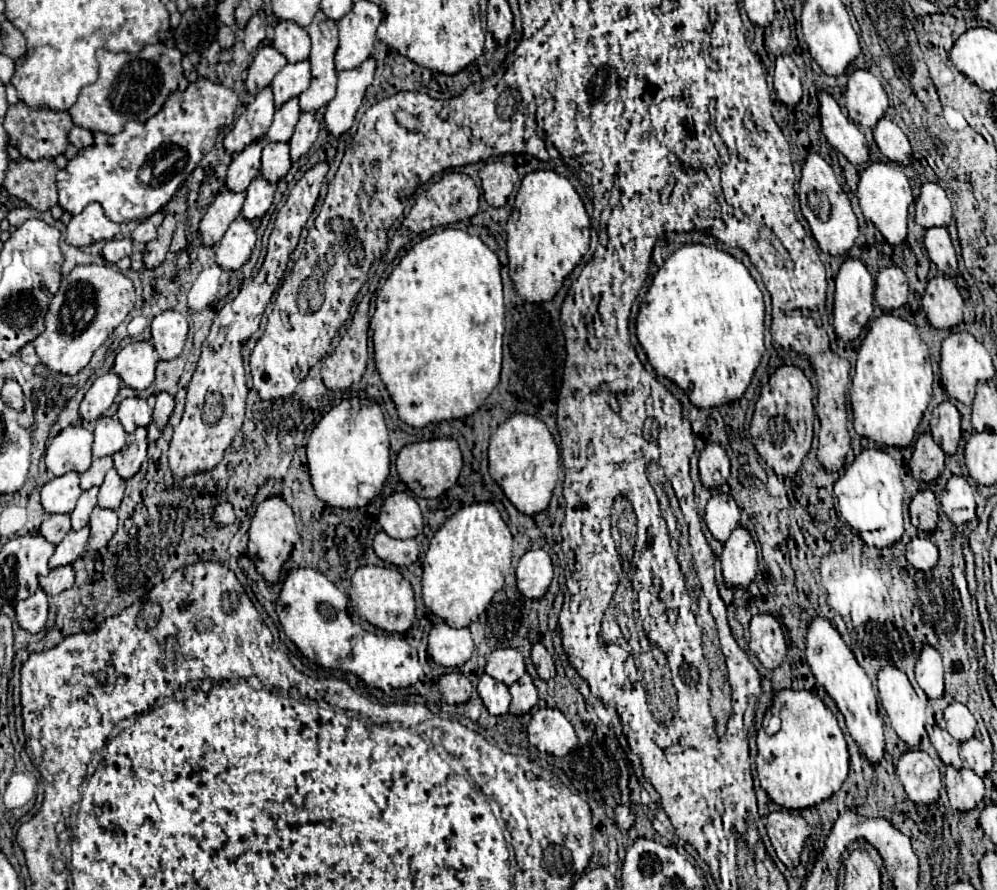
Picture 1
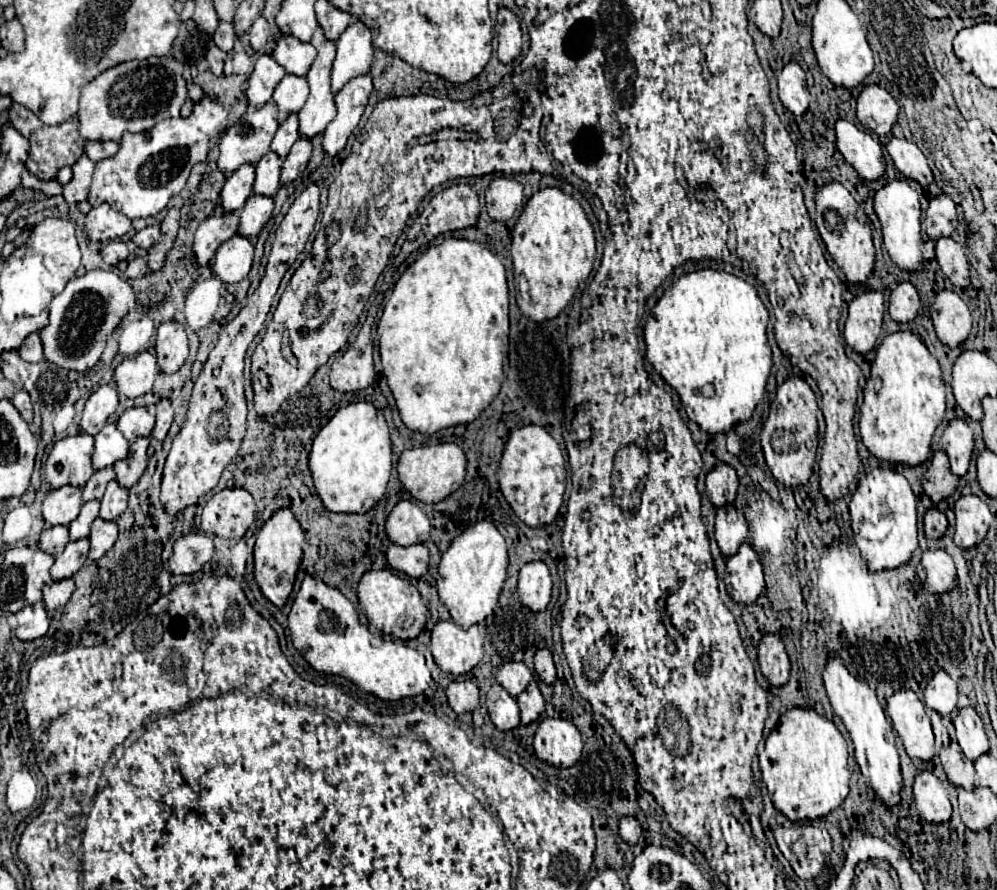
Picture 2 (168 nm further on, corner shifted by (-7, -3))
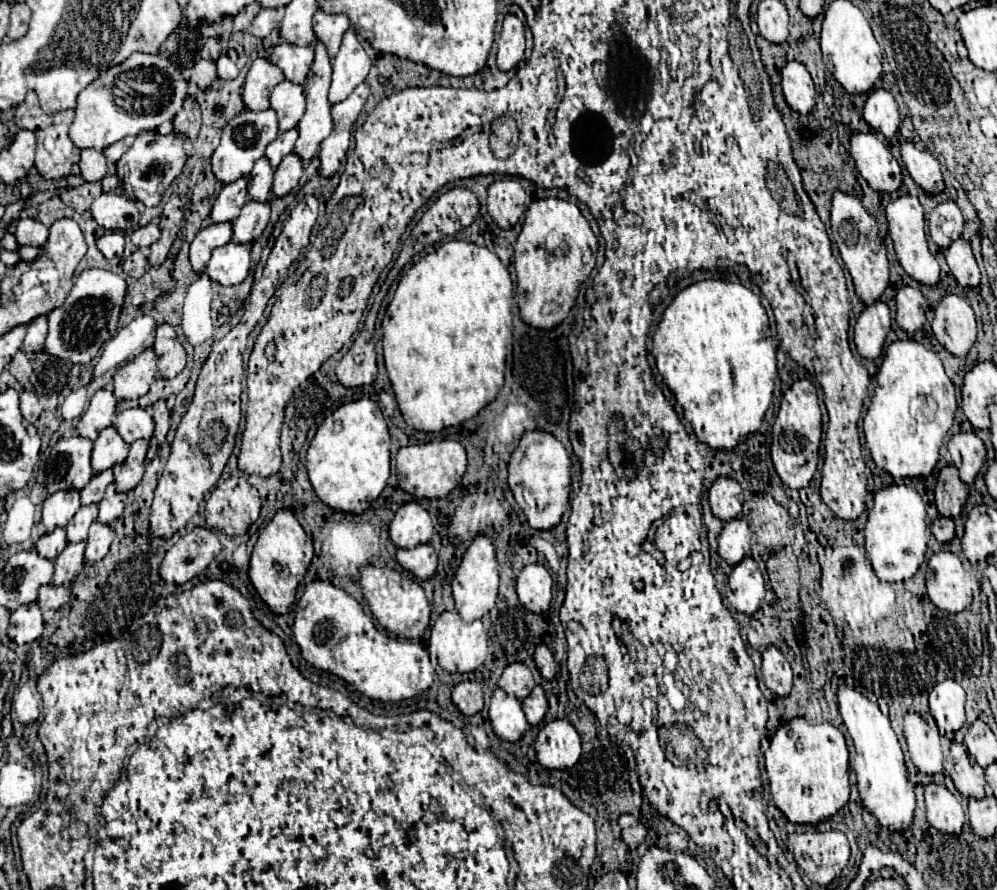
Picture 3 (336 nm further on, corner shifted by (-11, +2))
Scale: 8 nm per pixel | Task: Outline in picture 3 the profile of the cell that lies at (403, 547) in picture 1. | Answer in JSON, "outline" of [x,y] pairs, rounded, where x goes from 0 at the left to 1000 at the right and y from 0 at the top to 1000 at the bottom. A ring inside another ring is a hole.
{"outline":[[[429,610],[419,612],[415,617],[399,615],[397,628],[407,642],[411,642],[419,651],[429,651],[437,642],[437,621]]]}

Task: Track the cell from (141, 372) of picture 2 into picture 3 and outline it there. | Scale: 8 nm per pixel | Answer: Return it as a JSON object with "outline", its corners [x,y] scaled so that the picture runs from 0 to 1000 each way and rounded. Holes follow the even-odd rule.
{"outline":[[[144,392],[140,399],[118,412],[114,419],[114,444],[118,448],[138,448],[146,444],[156,426],[156,406],[154,392]]]}

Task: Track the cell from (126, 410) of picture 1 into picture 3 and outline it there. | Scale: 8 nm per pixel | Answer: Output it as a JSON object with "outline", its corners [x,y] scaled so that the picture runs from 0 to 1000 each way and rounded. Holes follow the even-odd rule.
{"outline":[[[126,460],[116,466],[114,480],[126,498],[134,498],[136,493],[150,493],[154,487],[154,471],[146,460]]]}

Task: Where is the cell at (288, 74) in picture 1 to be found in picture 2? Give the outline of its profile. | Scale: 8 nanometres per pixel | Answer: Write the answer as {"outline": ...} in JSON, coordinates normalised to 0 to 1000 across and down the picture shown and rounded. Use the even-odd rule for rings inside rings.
{"outline":[[[287,83],[281,90],[281,94],[279,94],[279,99],[275,101],[275,108],[273,108],[273,112],[279,119],[279,135],[285,137],[291,128],[301,126],[307,110],[309,110],[309,92],[307,92],[307,88]]]}

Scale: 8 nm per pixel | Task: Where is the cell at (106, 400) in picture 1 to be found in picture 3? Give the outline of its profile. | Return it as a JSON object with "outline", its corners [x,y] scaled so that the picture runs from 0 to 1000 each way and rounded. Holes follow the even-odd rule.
{"outline":[[[98,437],[94,442],[94,446],[90,448],[90,457],[86,460],[86,464],[80,469],[80,475],[78,475],[78,487],[82,491],[88,491],[88,493],[96,493],[98,487],[112,478],[112,466],[116,462],[116,446],[110,437]]]}

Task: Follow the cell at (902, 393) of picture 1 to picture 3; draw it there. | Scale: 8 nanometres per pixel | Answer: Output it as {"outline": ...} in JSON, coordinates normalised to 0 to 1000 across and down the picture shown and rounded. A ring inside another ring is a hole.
{"outline":[[[895,383],[879,426],[881,433],[867,469],[867,491],[877,520],[897,538],[931,536],[941,520],[945,493],[953,484],[961,460],[957,433],[945,406],[921,383]]]}

